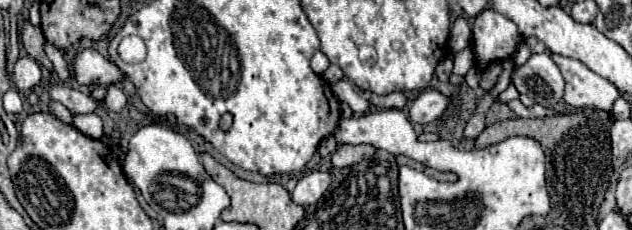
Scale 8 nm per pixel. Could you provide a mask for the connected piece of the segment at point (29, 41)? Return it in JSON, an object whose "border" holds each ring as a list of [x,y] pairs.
{"border":[[[25,21],[23,27],[21,27],[21,43],[23,43],[25,51],[27,51],[33,59],[37,59],[37,61],[39,61],[41,65],[45,65],[47,69],[53,69],[51,61],[45,57],[45,51],[43,51],[45,37],[43,37],[41,29],[35,29],[29,21]]]}

